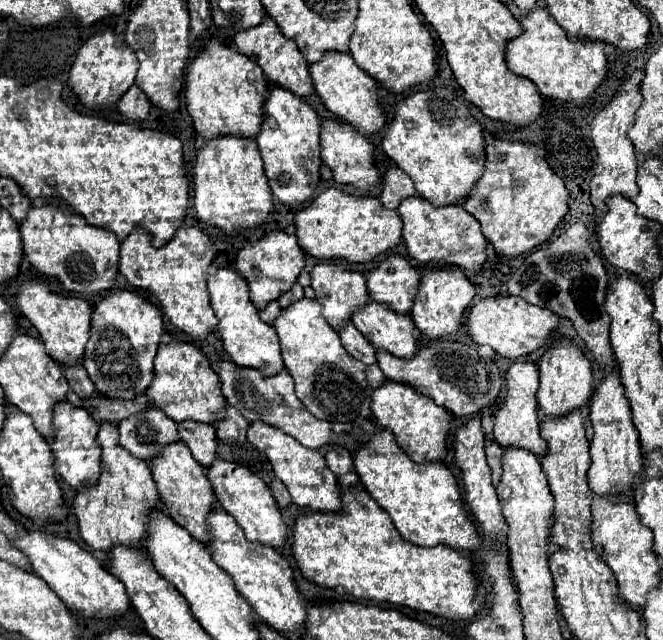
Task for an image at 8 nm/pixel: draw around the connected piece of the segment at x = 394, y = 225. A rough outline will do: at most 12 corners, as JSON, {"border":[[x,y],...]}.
{"border":[[326,188],[296,212],[300,248],[368,264],[402,242],[378,198]]}

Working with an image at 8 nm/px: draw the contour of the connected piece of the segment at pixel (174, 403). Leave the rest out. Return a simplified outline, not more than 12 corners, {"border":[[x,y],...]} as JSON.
{"border":[[162,344],[146,396],[178,424],[228,406],[194,344]]}

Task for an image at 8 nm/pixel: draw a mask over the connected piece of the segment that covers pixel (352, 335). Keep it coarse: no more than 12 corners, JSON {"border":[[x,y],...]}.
{"border":[[352,324],[340,332],[342,346],[364,364],[376,364],[374,346]]}

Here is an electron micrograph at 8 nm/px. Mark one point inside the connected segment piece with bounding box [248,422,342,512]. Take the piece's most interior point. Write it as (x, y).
(311, 484)

